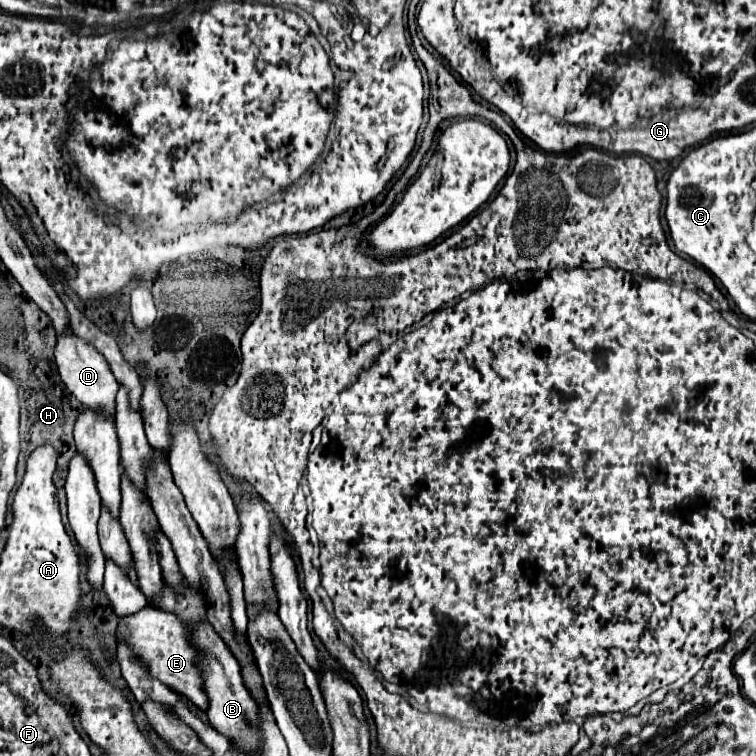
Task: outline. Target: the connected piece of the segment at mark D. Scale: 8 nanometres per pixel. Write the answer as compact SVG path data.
M63 335L61 339L57 339L55 363L57 363L59 375L61 375L67 391L83 407L89 407L91 411L101 411L101 415L109 415L109 419L113 419L119 383L115 381L113 375L109 375L109 365L105 363L105 359L101 359L101 355L87 341L79 339L77 335Z

